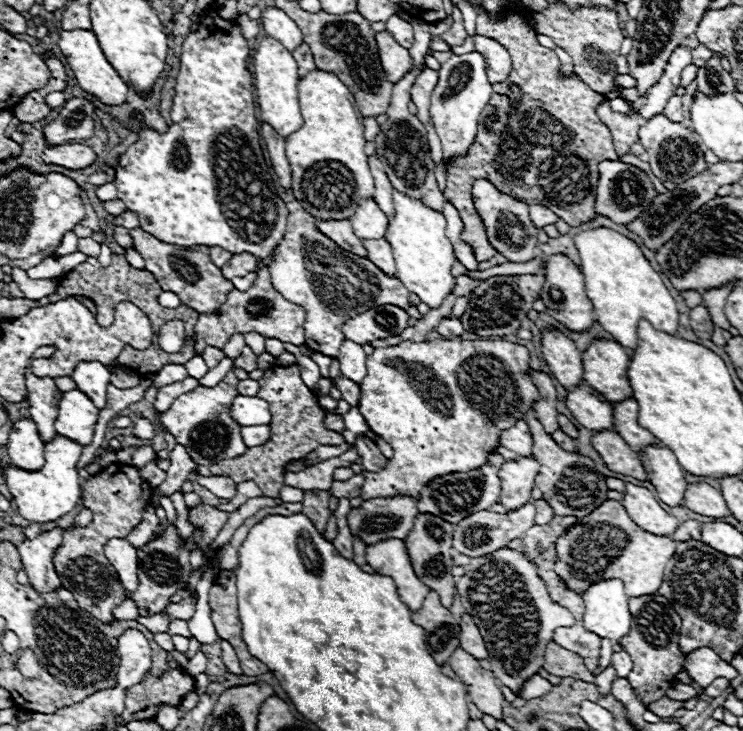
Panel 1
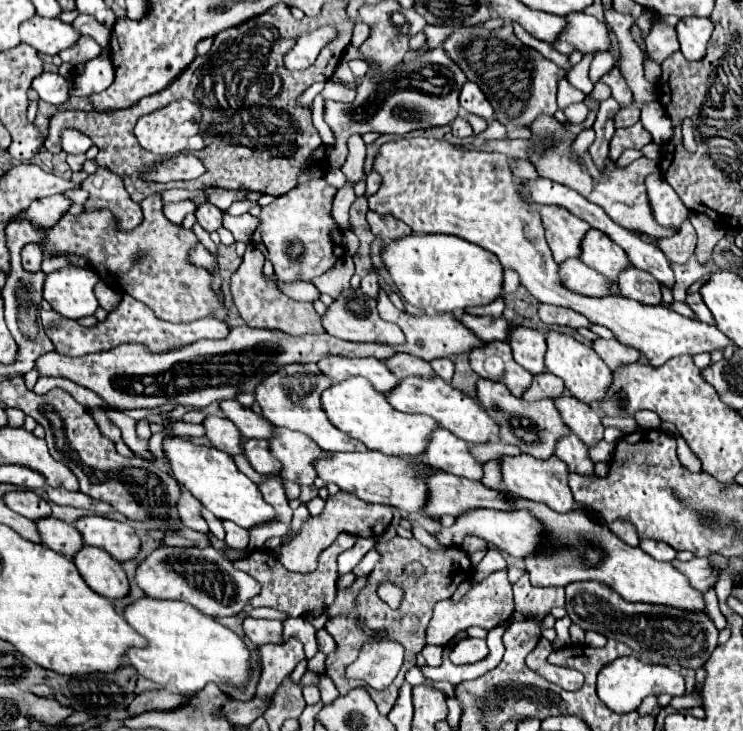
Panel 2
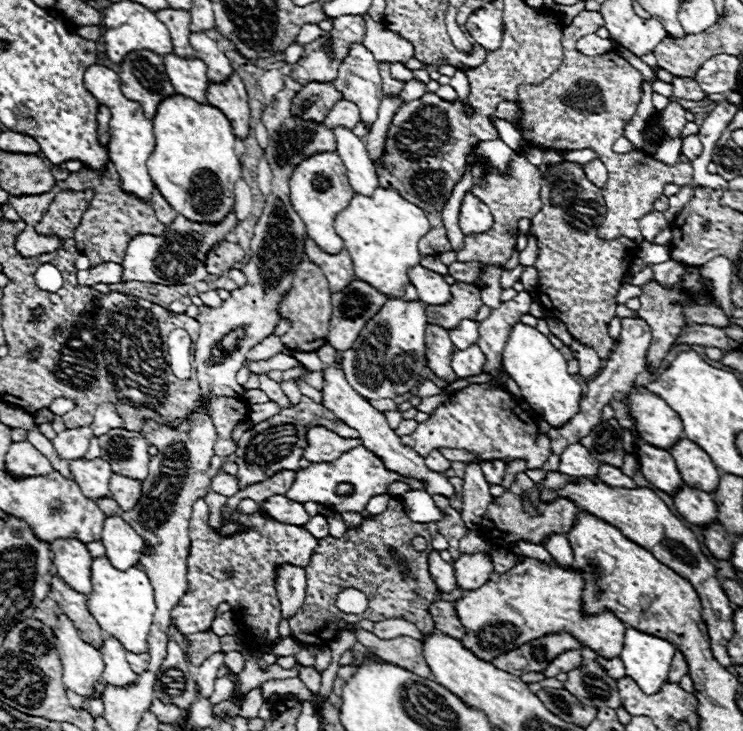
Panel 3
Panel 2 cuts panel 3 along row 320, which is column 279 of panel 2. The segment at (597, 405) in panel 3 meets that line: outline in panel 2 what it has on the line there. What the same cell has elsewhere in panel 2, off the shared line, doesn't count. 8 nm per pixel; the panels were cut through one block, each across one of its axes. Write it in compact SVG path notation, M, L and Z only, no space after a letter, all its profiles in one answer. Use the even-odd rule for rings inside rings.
M246 618L246 620L244 620L244 632L246 632L246 636L248 636L256 646L264 646L264 644L268 644L268 642L284 642L282 622L278 622L278 620Z

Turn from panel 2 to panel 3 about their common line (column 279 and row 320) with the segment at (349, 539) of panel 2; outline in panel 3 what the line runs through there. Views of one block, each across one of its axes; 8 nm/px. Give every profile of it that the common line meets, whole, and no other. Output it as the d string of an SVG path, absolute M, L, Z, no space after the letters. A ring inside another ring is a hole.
M562 160L560 164L548 166L542 180L542 210L532 218L532 232L538 238L538 260L536 268L540 272L538 280L538 298L542 302L542 308L550 310L548 316L554 316L562 320L568 326L568 332L580 340L582 344L594 348L600 358L608 358L612 352L614 340L608 336L608 322L616 316L616 302L614 296L618 288L622 286L622 278L628 274L630 262L634 260L634 254L638 250L636 242L628 238L616 238L610 242L600 242L596 236L596 230L600 228L604 216L606 216L606 204L602 190L594 186L586 174L582 172L582 166L576 162Z

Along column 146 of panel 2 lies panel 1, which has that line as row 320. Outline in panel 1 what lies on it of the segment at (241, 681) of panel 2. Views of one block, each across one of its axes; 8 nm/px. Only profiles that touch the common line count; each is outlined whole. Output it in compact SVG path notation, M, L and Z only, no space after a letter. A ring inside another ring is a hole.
M594 228L580 232L574 238L574 244L580 252L582 274L586 278L586 294L594 304L596 322L614 336L618 344L628 350L638 346L638 322L648 320L656 330L666 334L676 334L678 330L678 310L676 302L666 290L658 272L644 258L636 242L626 236L608 230Z

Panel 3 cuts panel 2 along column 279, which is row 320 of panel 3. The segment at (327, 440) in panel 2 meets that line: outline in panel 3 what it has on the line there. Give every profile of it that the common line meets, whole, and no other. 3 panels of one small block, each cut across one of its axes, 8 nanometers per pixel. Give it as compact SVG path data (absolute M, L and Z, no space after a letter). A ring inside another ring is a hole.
M398 298L388 300L380 314L364 326L354 346L342 356L342 372L348 378L348 384L364 398L394 398L416 388L426 372L426 324L422 302L404 302Z

